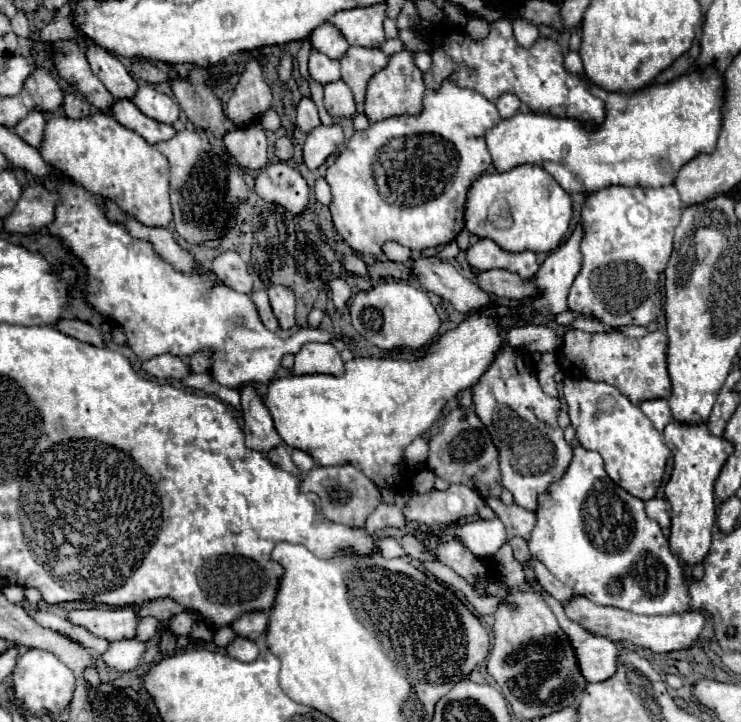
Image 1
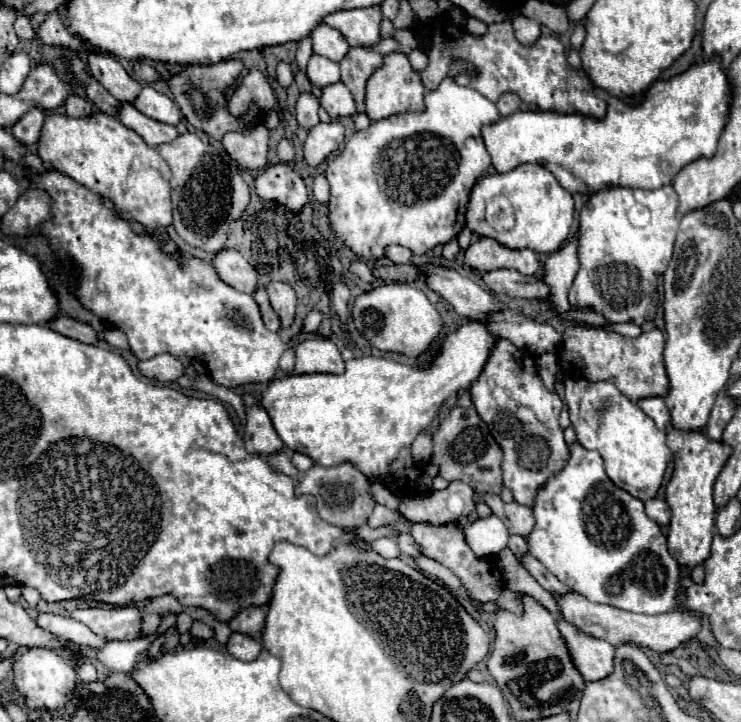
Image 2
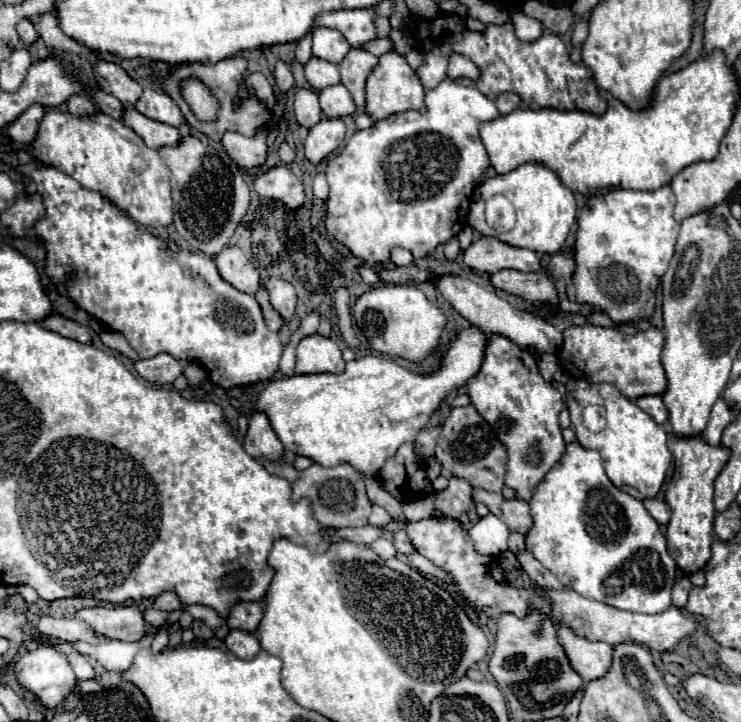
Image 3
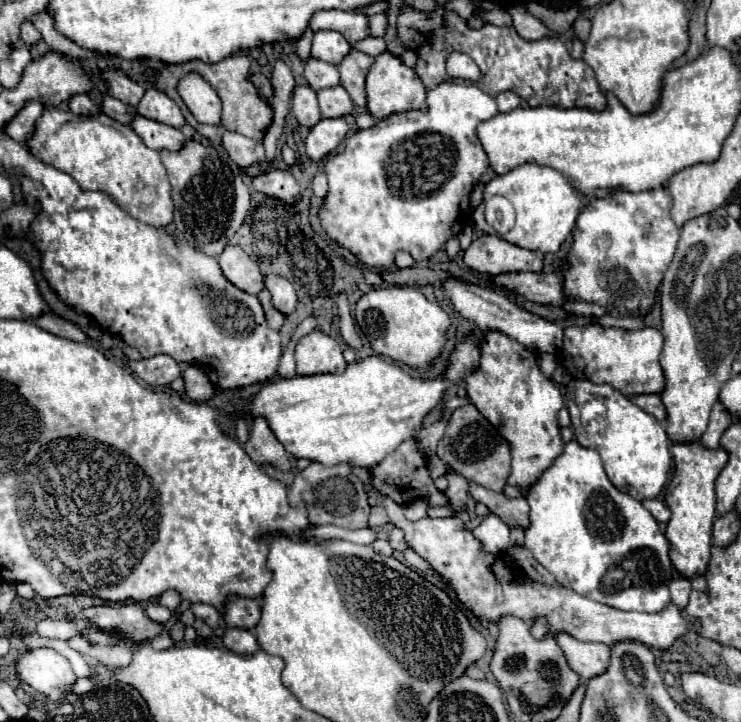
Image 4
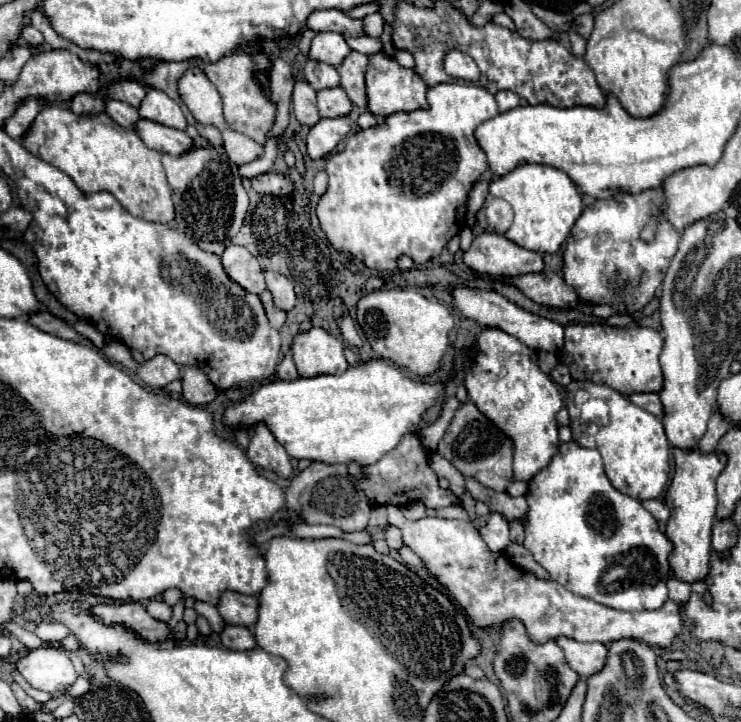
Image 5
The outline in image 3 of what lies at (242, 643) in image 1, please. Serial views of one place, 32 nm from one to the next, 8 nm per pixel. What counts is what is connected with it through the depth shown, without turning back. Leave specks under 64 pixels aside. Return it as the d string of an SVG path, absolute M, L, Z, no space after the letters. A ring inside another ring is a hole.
M232 630L226 636L224 644L240 660L252 660L260 652L260 642L256 640L256 636L248 634L248 632L240 632L240 630Z

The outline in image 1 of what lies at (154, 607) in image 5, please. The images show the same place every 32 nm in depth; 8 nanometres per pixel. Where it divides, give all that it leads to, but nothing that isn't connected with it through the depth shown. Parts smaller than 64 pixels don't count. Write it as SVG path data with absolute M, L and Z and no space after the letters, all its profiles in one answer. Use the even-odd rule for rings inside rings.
M146 616L146 618L140 618L138 620L138 626L136 626L136 640L140 642L148 642L156 636L158 632L158 620L154 616Z

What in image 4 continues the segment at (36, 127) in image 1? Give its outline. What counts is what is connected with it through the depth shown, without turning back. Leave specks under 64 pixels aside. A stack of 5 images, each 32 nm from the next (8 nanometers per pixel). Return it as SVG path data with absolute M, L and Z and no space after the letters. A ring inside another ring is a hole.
M30 102L26 108L18 112L16 118L12 118L6 124L6 134L16 142L26 144L26 140L30 140L30 136L34 134L34 126L36 126L36 120L42 116L42 110L44 106L40 102Z

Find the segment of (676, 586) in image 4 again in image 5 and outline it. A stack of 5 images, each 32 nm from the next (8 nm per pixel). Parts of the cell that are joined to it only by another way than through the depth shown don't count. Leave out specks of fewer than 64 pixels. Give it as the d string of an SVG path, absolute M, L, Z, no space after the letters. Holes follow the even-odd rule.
M670 578L668 580L668 590L670 590L670 600L674 600L676 604L686 604L686 600L690 598L690 584Z

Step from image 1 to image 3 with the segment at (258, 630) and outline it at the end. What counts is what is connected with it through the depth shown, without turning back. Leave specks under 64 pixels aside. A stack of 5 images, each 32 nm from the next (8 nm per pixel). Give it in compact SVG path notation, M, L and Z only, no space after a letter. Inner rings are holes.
M238 604L236 608L232 608L226 622L230 630L242 630L242 632L256 634L262 622L262 616L264 616L262 604Z

